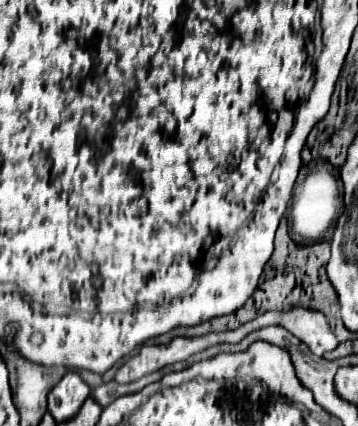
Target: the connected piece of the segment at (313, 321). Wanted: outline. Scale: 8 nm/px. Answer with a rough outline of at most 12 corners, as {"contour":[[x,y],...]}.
{"contour":[[268,311],[238,329],[210,333],[208,345],[238,343],[282,325],[318,357],[338,345],[322,311]]}

